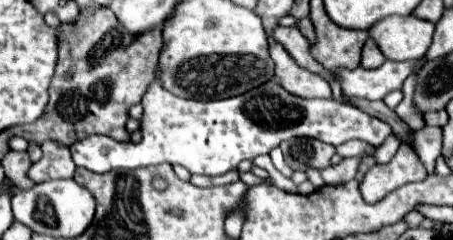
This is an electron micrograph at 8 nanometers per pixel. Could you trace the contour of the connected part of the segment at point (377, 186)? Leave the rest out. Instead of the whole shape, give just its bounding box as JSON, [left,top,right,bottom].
[360,143,424,203]

